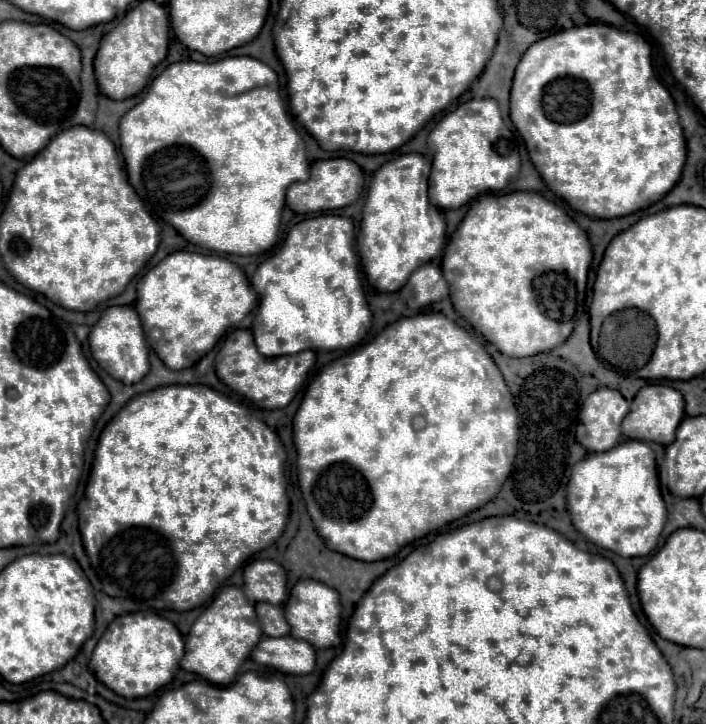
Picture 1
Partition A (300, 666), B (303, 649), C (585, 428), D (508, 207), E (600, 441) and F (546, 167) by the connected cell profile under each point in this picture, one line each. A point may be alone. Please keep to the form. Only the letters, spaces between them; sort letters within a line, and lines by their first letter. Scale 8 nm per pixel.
A B
C E
D
F

